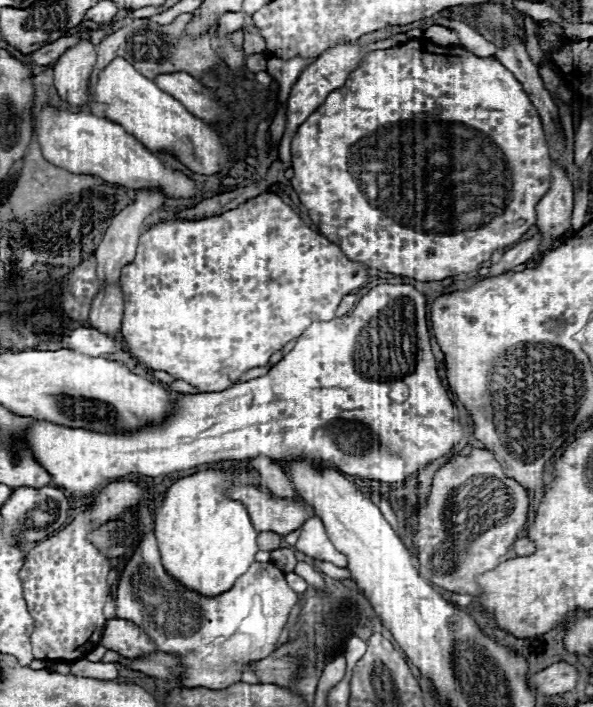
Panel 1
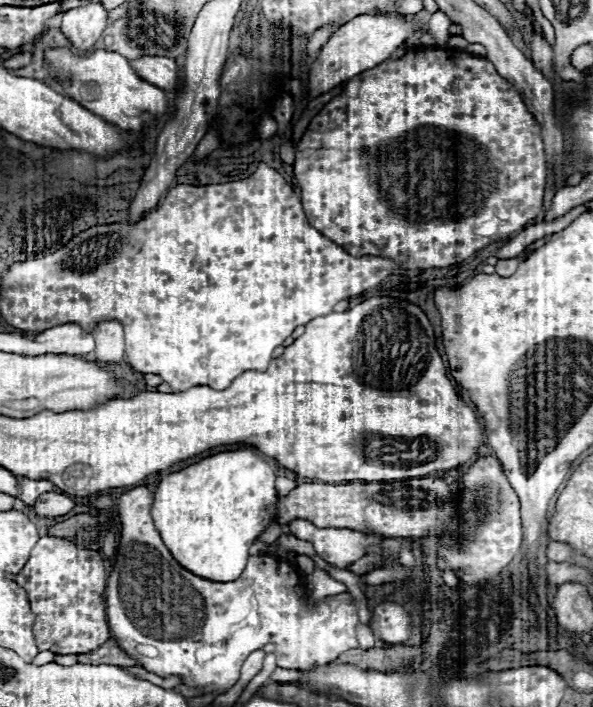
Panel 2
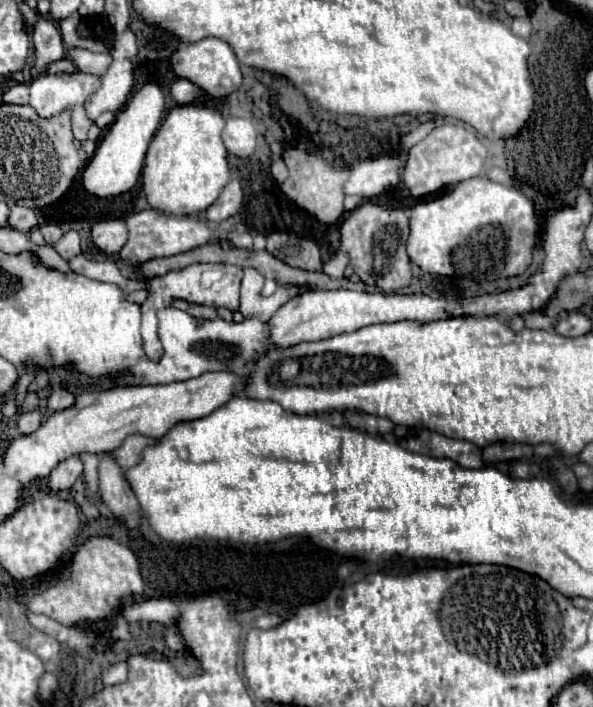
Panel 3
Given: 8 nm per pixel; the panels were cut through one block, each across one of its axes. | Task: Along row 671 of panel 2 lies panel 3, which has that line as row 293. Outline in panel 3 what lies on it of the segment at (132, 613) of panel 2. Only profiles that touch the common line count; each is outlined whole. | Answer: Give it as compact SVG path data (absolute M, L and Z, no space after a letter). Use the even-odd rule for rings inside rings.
M192 264L182 270L172 270L166 276L152 278L148 282L148 298L142 304L142 348L148 358L162 358L162 342L158 338L158 310L162 306L172 306L174 300L184 300L188 304L202 304L212 308L228 308L236 312L240 308L240 282L242 282L242 268L230 264ZM206 272L206 284L202 280Z

